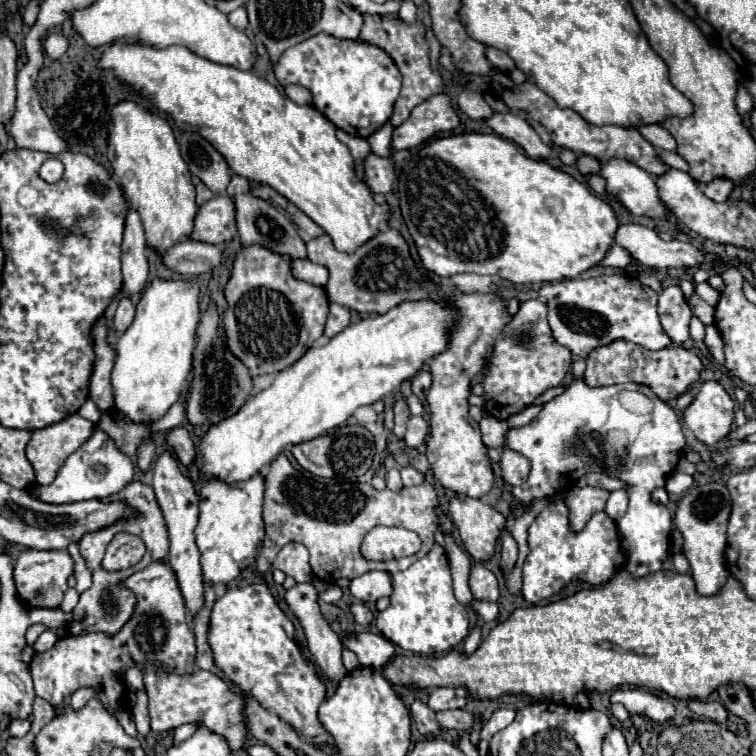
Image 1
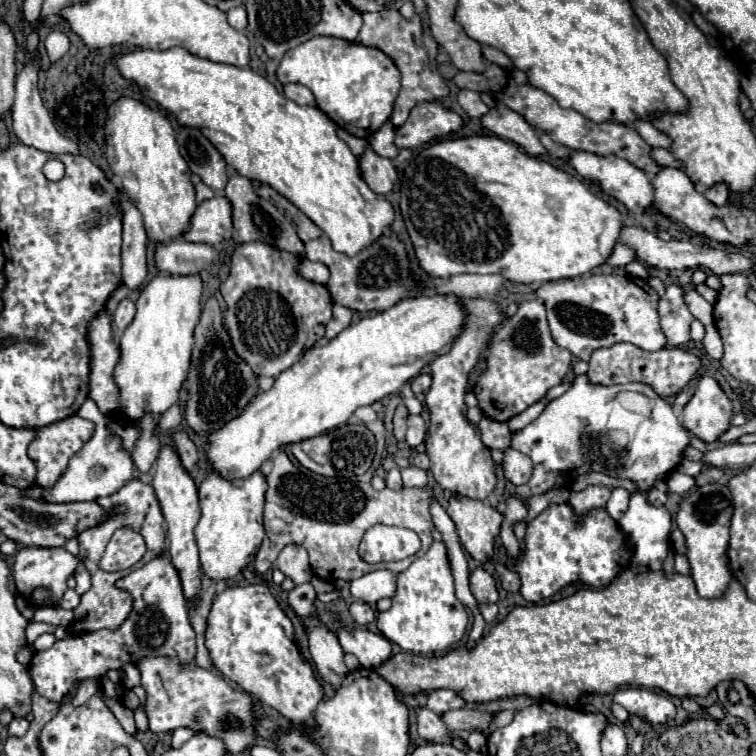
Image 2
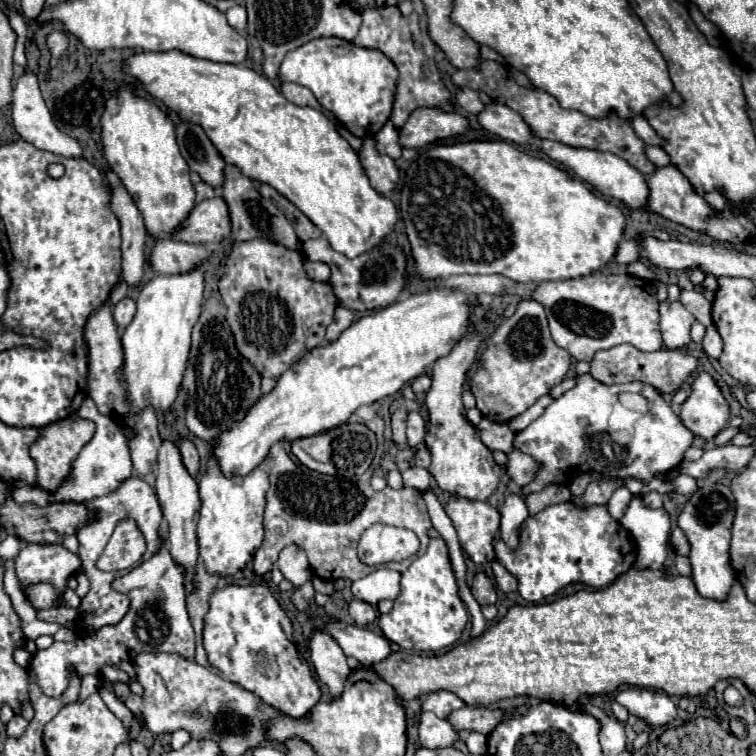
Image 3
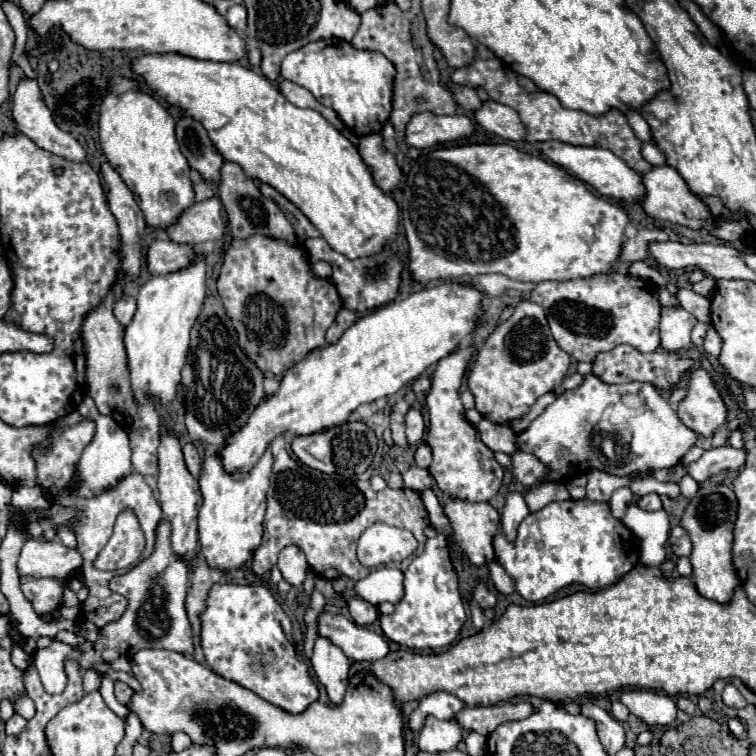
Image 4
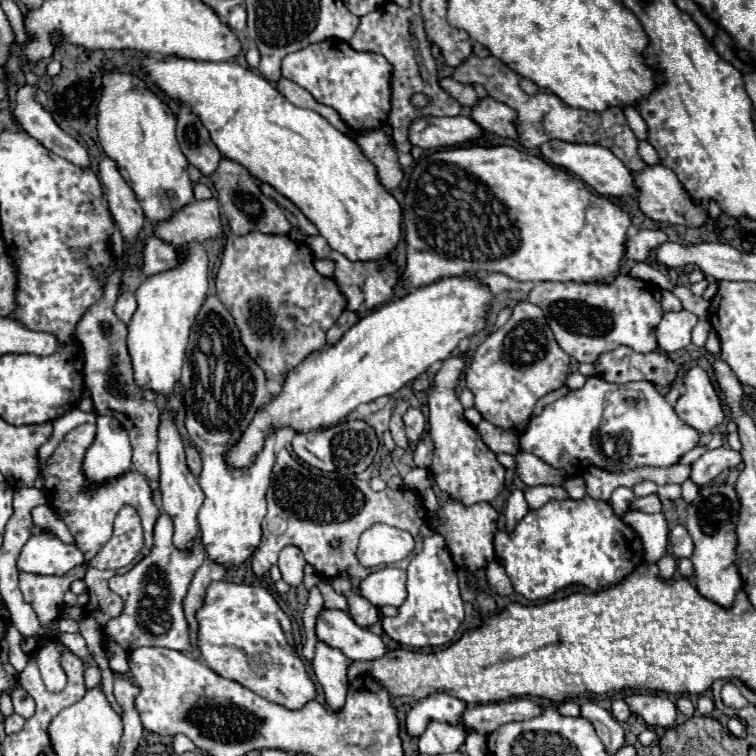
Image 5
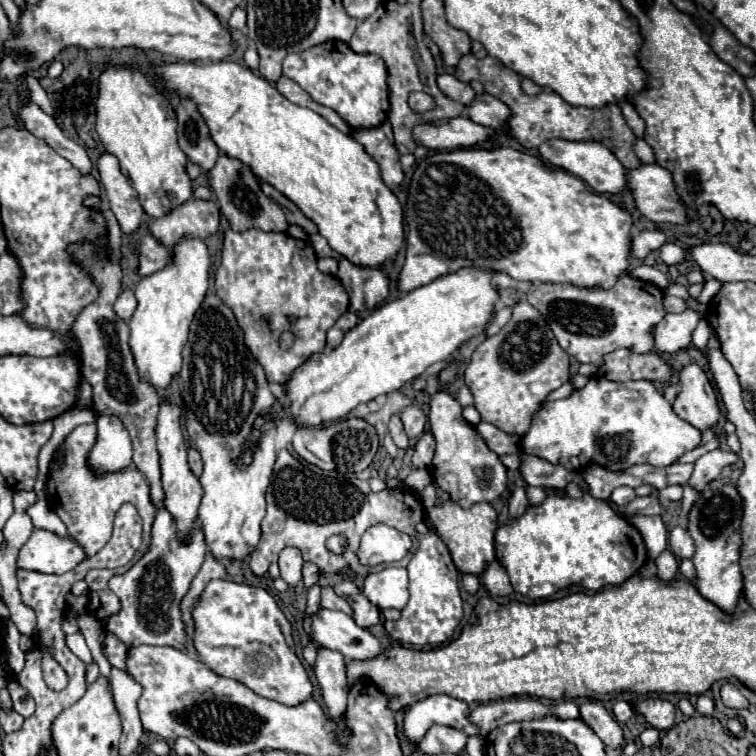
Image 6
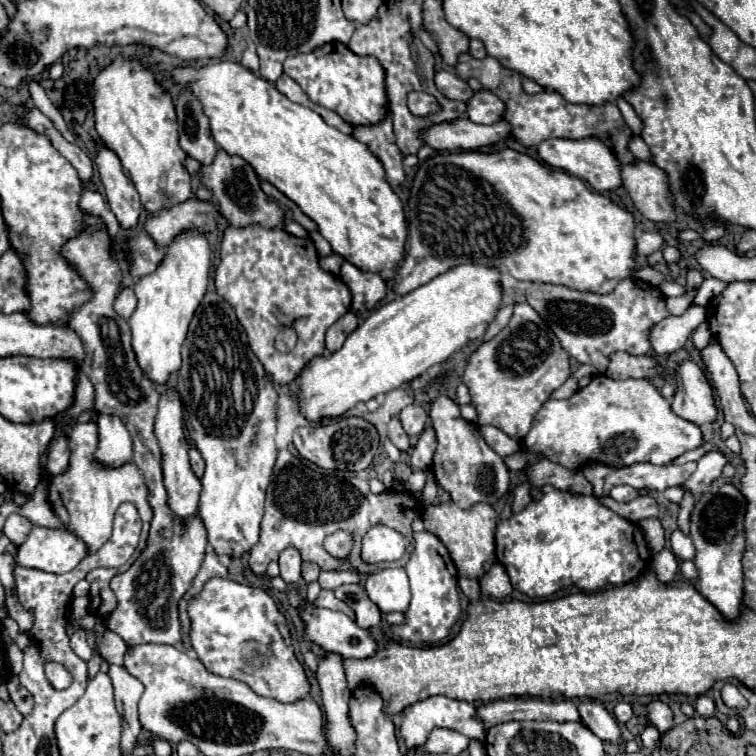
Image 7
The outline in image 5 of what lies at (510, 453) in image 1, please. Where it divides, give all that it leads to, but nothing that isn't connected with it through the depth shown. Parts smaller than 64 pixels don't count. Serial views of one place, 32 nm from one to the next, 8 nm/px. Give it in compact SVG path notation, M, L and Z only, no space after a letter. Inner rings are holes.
M518 452L514 456L516 460L516 474L526 486L540 486L540 484L564 484L564 472L550 468L546 462L540 458Z

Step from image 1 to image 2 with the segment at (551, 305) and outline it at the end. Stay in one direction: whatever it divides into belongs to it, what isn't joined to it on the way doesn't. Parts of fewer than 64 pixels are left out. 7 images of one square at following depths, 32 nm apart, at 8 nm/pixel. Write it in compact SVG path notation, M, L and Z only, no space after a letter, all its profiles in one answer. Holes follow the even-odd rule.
M598 274L584 280L546 282L536 290L536 296L546 304L556 344L570 350L580 360L588 360L600 346L606 348L616 342L634 342L642 350L660 350L666 346L656 312L658 296L642 278L630 274Z

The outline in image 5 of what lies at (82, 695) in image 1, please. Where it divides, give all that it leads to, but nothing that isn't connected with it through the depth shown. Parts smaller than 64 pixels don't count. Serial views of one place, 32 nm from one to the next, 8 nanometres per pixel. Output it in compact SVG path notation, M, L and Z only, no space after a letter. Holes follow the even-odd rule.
M86 666L86 672L84 672L84 684L86 684L86 690L96 688L98 682L100 682L100 670L98 670L98 666Z

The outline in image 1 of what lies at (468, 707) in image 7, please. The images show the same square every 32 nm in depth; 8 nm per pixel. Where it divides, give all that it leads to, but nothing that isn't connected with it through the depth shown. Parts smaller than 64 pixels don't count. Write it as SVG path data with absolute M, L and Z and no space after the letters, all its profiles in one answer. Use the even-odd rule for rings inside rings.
M458 686L458 688L434 688L430 690L428 706L438 712L438 710L448 710L448 708L464 708L470 702L468 688Z

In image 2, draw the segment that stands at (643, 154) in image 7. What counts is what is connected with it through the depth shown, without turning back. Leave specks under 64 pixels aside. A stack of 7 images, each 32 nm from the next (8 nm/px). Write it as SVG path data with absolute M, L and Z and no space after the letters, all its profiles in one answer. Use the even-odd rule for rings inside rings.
M656 148L652 150L652 158L662 164L662 166L672 166L672 168L682 168L684 170L684 164L670 152L670 150L664 150L664 148Z

